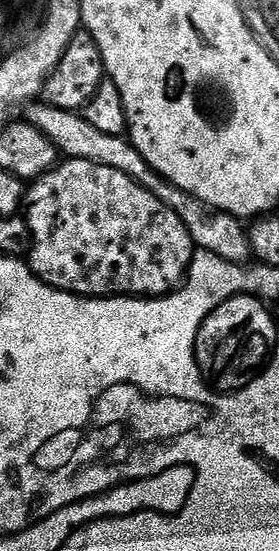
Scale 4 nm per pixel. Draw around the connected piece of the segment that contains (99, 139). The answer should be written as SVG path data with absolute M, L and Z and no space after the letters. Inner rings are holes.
M31 103L26 106L25 120L35 127L37 131L55 144L56 149L64 158L85 159L105 167L113 167L125 175L129 175L133 180L144 185L152 195L167 206L172 213L181 219L181 223L189 231L189 235L195 240L196 246L202 252L212 253L226 261L243 263L251 257L251 247L247 242L247 232L245 225L240 218L231 213L220 213L212 211L204 206L202 201L196 197L191 197L187 193L181 192L176 185L170 183L159 176L155 170L150 169L143 161L142 155L131 145L126 136L114 137L105 135L102 131L97 131L97 127L89 127L89 123L78 112L70 113L64 109L57 109L46 103Z

